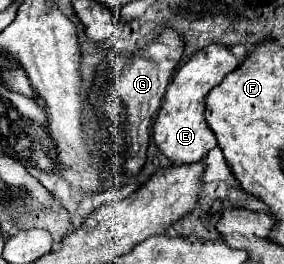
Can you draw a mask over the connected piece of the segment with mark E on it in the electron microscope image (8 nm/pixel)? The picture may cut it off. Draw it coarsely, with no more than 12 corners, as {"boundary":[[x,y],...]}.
{"boundary":[[225,46],[193,54],[151,126],[175,164],[217,146],[205,96],[239,66]]}

